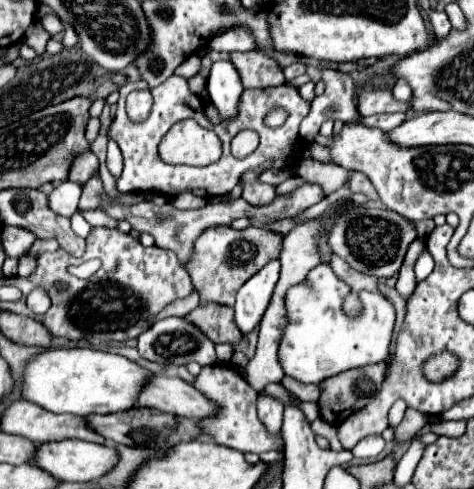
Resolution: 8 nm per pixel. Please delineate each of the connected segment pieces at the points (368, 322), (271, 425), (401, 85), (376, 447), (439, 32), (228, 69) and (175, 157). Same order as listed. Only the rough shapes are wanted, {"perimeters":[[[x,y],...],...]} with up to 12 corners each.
{"perimeters":[[[328,264],[284,296],[278,346],[304,384],[388,360],[394,304],[350,286]],[[258,396],[258,418],[268,434],[282,430],[284,406],[270,396]],[[398,78],[394,96],[398,100],[410,100],[412,90],[406,80]],[[362,438],[352,454],[356,458],[374,458],[382,452],[384,440]],[[430,12],[430,26],[436,38],[444,38],[452,28],[444,12]],[[214,62],[208,78],[218,82],[210,94],[222,118],[236,116],[244,92],[236,68]],[[182,120],[162,138],[170,164],[208,166],[222,146],[212,130]]]}

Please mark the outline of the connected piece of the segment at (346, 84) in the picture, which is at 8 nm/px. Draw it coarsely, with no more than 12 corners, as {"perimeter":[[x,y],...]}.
{"perimeter":[[324,68],[300,136],[314,140],[324,120],[358,122],[354,80]]}

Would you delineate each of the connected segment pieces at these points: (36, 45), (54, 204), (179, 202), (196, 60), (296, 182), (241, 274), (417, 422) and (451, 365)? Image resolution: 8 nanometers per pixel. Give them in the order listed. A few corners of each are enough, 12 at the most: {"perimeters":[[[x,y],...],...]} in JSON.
{"perimeters":[[[40,22],[26,30],[24,42],[38,56],[46,52],[50,34]],[[58,184],[48,194],[52,212],[70,218],[80,184]],[[178,194],[172,204],[178,210],[200,208],[204,198],[192,194]],[[192,54],[174,72],[192,78],[200,70],[200,56]],[[301,177],[287,179],[276,188],[276,196],[292,192],[304,183]],[[212,226],[182,266],[208,302],[234,306],[238,288],[278,258],[266,228]],[[408,408],[396,440],[410,442],[428,422],[426,414]],[[434,354],[422,364],[424,378],[442,382],[458,368],[458,356]]]}

